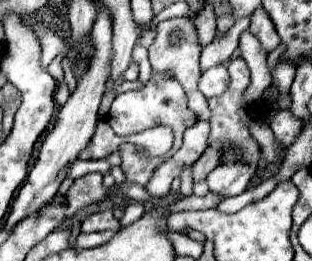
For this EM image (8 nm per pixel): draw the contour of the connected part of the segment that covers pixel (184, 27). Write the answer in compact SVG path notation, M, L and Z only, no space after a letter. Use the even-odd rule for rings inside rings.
M171 18L171 20L163 20L159 22L156 27L157 35L153 44L148 48L149 62L153 72L161 74L161 72L169 72L173 74L175 80L181 82L181 86L185 88L185 94L189 98L189 108L197 114L199 120L209 120L211 118L211 110L209 110L209 104L207 104L207 98L199 92L197 84L199 84L199 76L201 76L201 70L199 66L199 57L201 54L201 48L197 44L197 30L195 26L187 20L187 18ZM171 32L181 32L181 38L183 42L179 46L175 46L171 42Z

